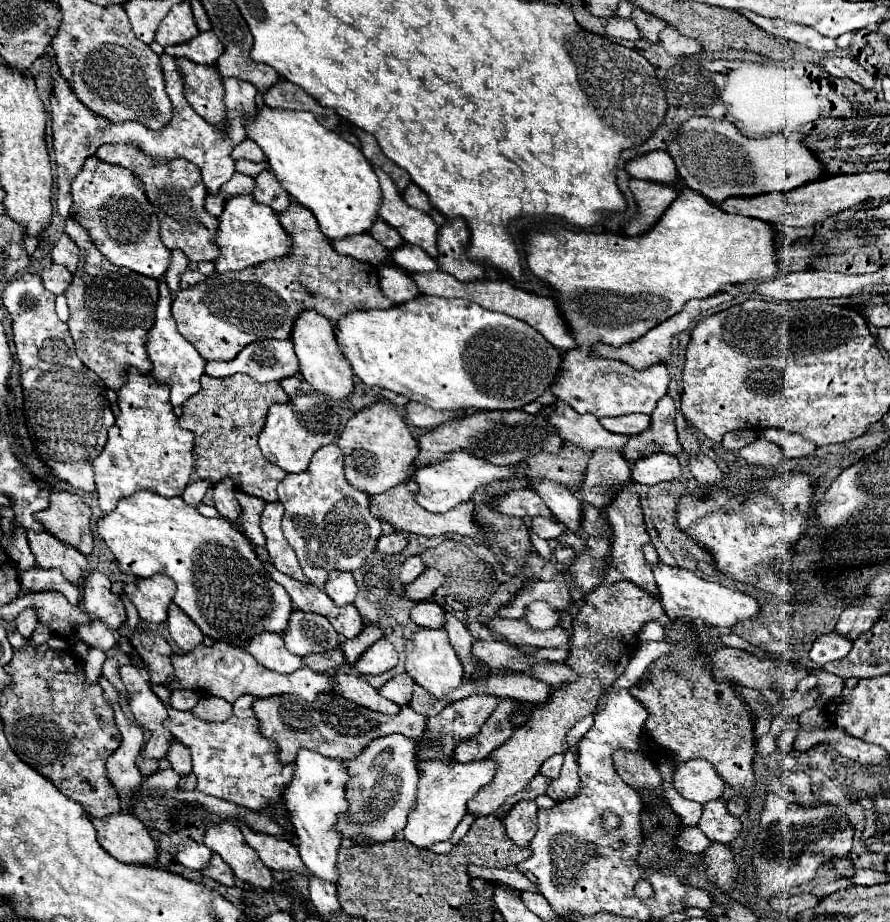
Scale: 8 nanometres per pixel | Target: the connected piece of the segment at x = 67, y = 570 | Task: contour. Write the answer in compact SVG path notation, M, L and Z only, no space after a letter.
M46 530L40 534L28 532L28 542L40 568L58 568L66 580L72 584L82 584L88 572L88 562L84 554L74 550L74 546L58 540Z

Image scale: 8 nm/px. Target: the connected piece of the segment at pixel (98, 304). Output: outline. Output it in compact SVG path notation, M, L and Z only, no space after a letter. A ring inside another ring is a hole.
M74 218L66 220L66 234L76 242L84 256L84 268L78 268L72 276L72 284L66 290L66 298L70 308L68 328L76 344L76 356L84 362L86 368L94 370L102 382L118 390L124 384L124 370L138 368L148 374L152 370L152 362L146 356L146 334L154 324L154 310L158 302L158 280L140 276L128 268L118 268L110 264L100 250L92 244L88 232L74 222Z

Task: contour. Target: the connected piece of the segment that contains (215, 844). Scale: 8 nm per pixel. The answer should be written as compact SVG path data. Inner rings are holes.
M210 822L206 826L204 844L232 868L232 872L242 880L252 884L258 890L272 888L272 870L260 862L258 854L246 844L240 828L226 822Z

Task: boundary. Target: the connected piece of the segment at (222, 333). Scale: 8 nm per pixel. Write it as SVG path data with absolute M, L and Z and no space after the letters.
M294 202L288 212L280 214L280 224L292 238L292 248L284 258L238 272L214 272L204 282L198 282L198 286L174 294L172 316L178 324L178 332L194 344L206 362L232 360L244 346L256 340L290 338L296 314L306 308L336 322L352 310L392 306L380 290L378 268L352 256L336 254L320 226L316 226L316 218L310 210Z

